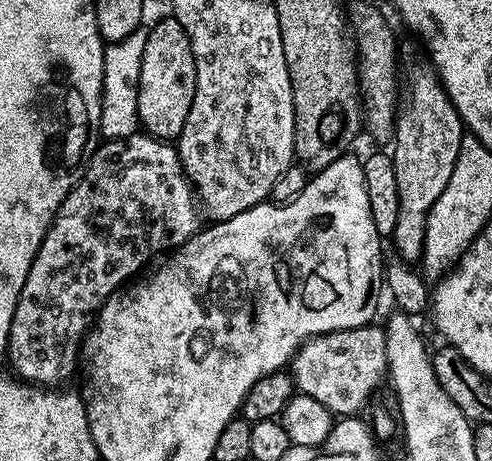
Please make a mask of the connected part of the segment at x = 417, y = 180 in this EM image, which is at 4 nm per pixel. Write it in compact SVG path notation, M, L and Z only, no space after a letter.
M417 43L402 44L399 61L403 66L403 80L399 85L399 110L391 142L395 183L399 183L399 219L391 244L397 248L396 256L400 260L417 263L423 255L429 212L451 180L451 171L455 171L455 159L459 159L459 147L467 130L459 111L441 86L441 77L426 50Z

